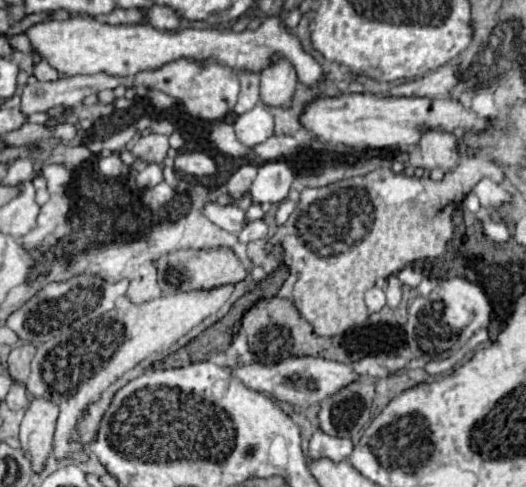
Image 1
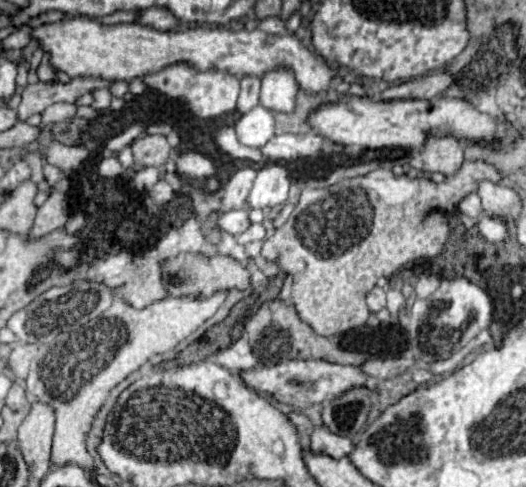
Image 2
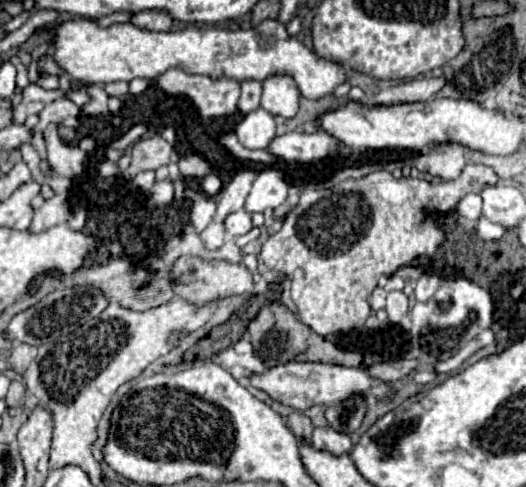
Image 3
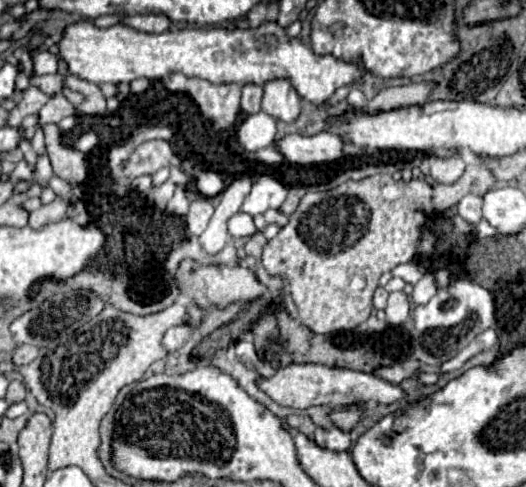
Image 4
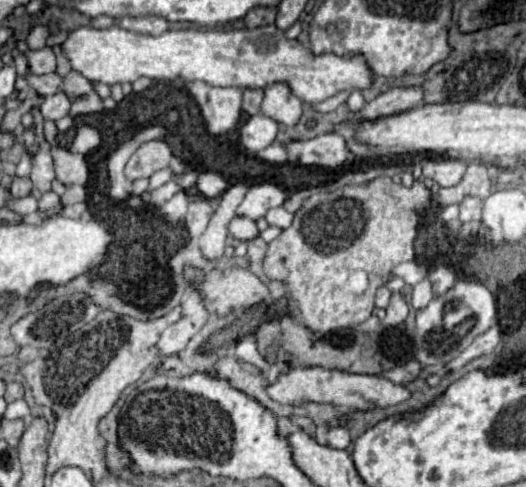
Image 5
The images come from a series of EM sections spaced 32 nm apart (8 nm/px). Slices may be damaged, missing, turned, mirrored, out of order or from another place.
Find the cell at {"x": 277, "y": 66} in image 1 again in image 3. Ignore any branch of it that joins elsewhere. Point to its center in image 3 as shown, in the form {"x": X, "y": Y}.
{"x": 280, "y": 97}

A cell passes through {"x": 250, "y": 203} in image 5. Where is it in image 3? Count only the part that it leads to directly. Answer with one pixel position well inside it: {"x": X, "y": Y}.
{"x": 271, "y": 190}

